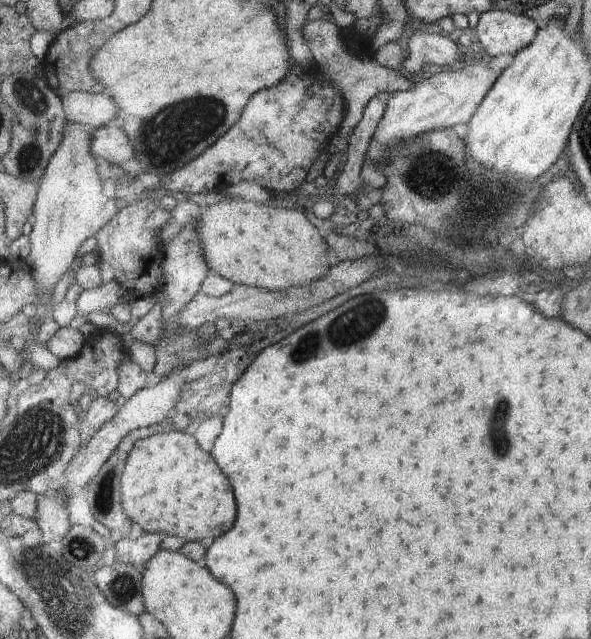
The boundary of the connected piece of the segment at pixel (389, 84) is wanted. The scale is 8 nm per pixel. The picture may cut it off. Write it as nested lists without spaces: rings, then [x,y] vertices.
[[[317,19],[307,21],[301,28],[301,34],[305,43],[311,50],[313,58],[316,61],[318,70],[327,77],[332,78],[333,83],[345,94],[346,114],[342,120],[340,130],[330,140],[330,144],[326,147],[327,160],[330,154],[342,152],[347,148],[349,138],[353,130],[362,120],[365,106],[381,92],[388,91],[409,91],[415,87],[416,80],[408,80],[398,71],[382,66],[376,58],[364,57],[363,55],[355,55],[351,53],[344,44],[342,38],[342,29],[340,29],[333,20]]]

